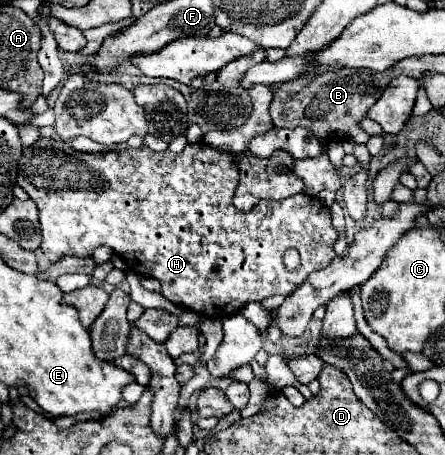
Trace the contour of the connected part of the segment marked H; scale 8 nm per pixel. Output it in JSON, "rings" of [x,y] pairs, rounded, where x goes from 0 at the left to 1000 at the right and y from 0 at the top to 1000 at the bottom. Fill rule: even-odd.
{"rings":[[[88,305],[70,323],[52,327],[52,341],[43,349],[43,385],[38,385],[38,407],[52,420],[61,420],[61,429],[74,437],[74,446],[88,459],[88,490],[92,490],[92,516],[97,516],[92,552],[101,556],[101,565],[115,578],[133,574],[146,560],[200,565],[213,552],[213,543],[240,538],[276,565],[276,574],[290,582],[294,596],[303,596],[308,604],[344,609],[344,613],[362,618],[362,648],[371,657],[380,657],[384,666],[393,666],[402,675],[429,679],[429,684],[438,684],[456,697],[470,697],[470,701],[506,701],[519,688],[533,688],[546,670],[555,670],[564,662],[587,662],[587,657],[613,653],[613,648],[645,653],[645,648],[654,648],[654,640],[663,640],[663,631],[672,631],[694,609],[694,600],[735,587],[753,569],[748,538],[753,538],[753,525],[757,525],[757,508],[748,503],[748,490],[744,490],[744,464],[726,442],[717,442],[712,433],[694,433],[685,424],[667,424],[663,433],[645,433],[636,442],[587,442],[560,468],[542,468],[519,451],[533,398],[537,398],[537,371],[533,371],[528,341],[510,336],[510,332],[497,332],[497,327],[483,327],[465,314],[425,314],[411,336],[384,336],[380,327],[366,332],[366,336],[348,336],[330,323],[321,323],[321,327],[281,327],[276,336],[258,336],[258,332],[182,336],[182,332],[160,327],[151,314],[142,314],[133,305]],[[645,547],[667,547],[672,552],[676,582],[663,596],[640,591],[636,556]]]}

